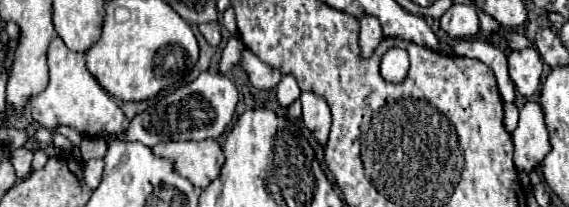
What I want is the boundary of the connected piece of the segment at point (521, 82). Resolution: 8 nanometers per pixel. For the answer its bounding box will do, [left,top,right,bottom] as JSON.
[508,48,542,98]

